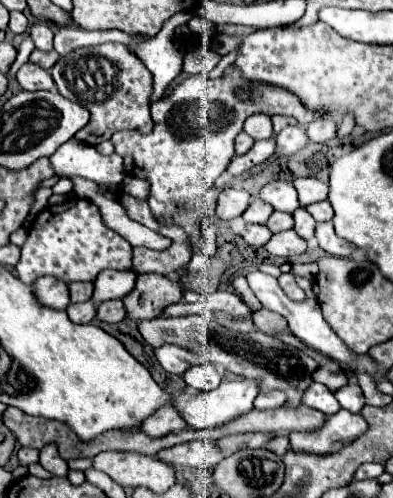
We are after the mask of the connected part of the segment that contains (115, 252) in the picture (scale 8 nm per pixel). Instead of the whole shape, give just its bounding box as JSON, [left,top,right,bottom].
[16,199,132,285]

